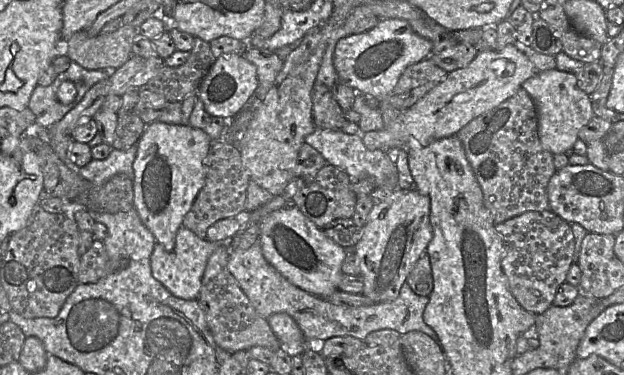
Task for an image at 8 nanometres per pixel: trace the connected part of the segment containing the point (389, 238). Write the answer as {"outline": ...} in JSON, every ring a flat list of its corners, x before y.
{"outline":[[396,189,388,195,376,197,375,203,363,226,362,235,355,245,355,255,359,261,359,276,363,280,362,295,369,298,373,304,395,300,402,285,418,259,426,252,432,238,433,230,429,220,430,199,415,190]]}

